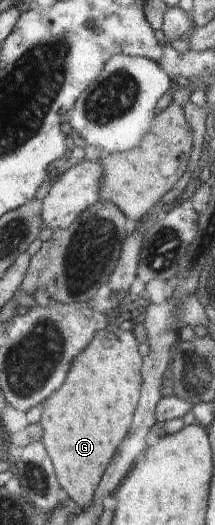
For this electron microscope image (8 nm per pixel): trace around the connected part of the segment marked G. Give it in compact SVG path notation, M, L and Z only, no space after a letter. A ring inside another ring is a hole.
M107 324L106 329L95 333L92 338L92 349L76 361L76 369L72 369L72 377L68 377L68 385L58 389L43 401L43 409L39 420L43 429L41 442L50 456L58 483L66 493L83 509L92 503L92 495L98 487L100 477L106 465L114 457L120 447L120 441L126 437L130 423L140 397L143 356L138 352L138 341L135 335L122 330L114 324Z

